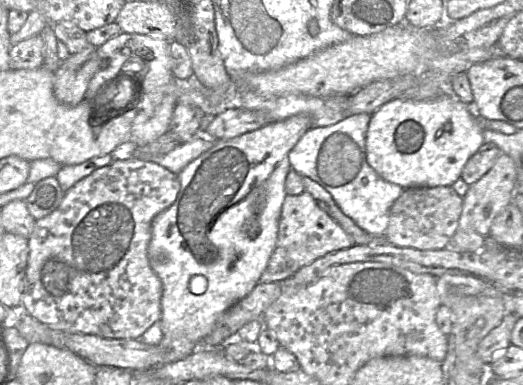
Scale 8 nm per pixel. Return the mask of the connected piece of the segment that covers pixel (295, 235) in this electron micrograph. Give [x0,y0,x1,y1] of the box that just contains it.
[277,191,357,272]

